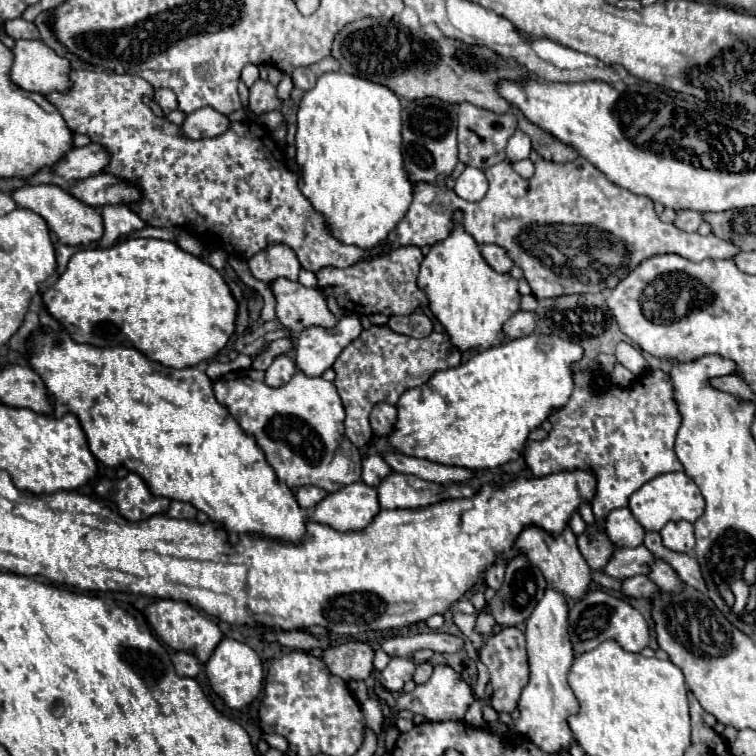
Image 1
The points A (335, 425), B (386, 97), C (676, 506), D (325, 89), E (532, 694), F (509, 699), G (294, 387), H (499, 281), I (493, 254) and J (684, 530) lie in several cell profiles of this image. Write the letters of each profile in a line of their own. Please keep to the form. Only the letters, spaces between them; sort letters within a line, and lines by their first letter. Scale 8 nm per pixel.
A G
B D
C
E
F
H
I
J

